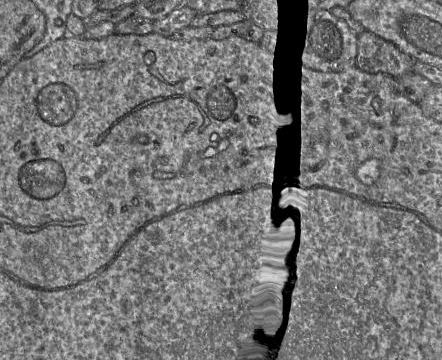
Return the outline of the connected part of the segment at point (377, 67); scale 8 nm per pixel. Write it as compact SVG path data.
M365 30L358 35L356 66L365 72L384 73L395 79L413 71L415 60L395 44Z

